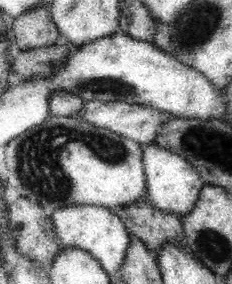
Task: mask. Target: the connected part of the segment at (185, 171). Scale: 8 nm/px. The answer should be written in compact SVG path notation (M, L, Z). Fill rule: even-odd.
M154 143L143 146L143 161L146 178L146 197L153 207L181 217L189 212L197 202L204 183L201 181L200 172L191 165L181 154L173 153Z

